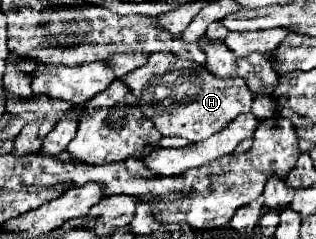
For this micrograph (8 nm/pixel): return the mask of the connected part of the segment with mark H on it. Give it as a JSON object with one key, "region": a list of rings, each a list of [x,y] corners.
{"region":[[[153,53],[141,69],[119,77],[119,81],[125,83],[137,97],[141,113],[155,123],[161,135],[185,137],[191,143],[197,143],[225,129],[237,115],[251,111],[253,95],[245,81],[237,77],[219,79],[205,69],[199,75],[189,77],[183,77],[181,71],[179,57],[173,57],[171,53]]]}

